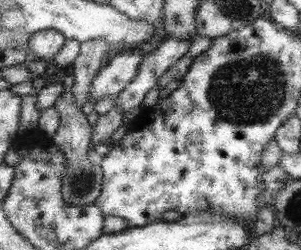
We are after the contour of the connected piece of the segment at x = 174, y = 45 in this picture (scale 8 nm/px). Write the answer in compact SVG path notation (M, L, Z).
M172 36L164 39L156 51L148 50L142 57L138 75L118 95L114 107L120 108L124 114L141 107L150 90L157 86L160 77L190 51L190 45L190 40Z

